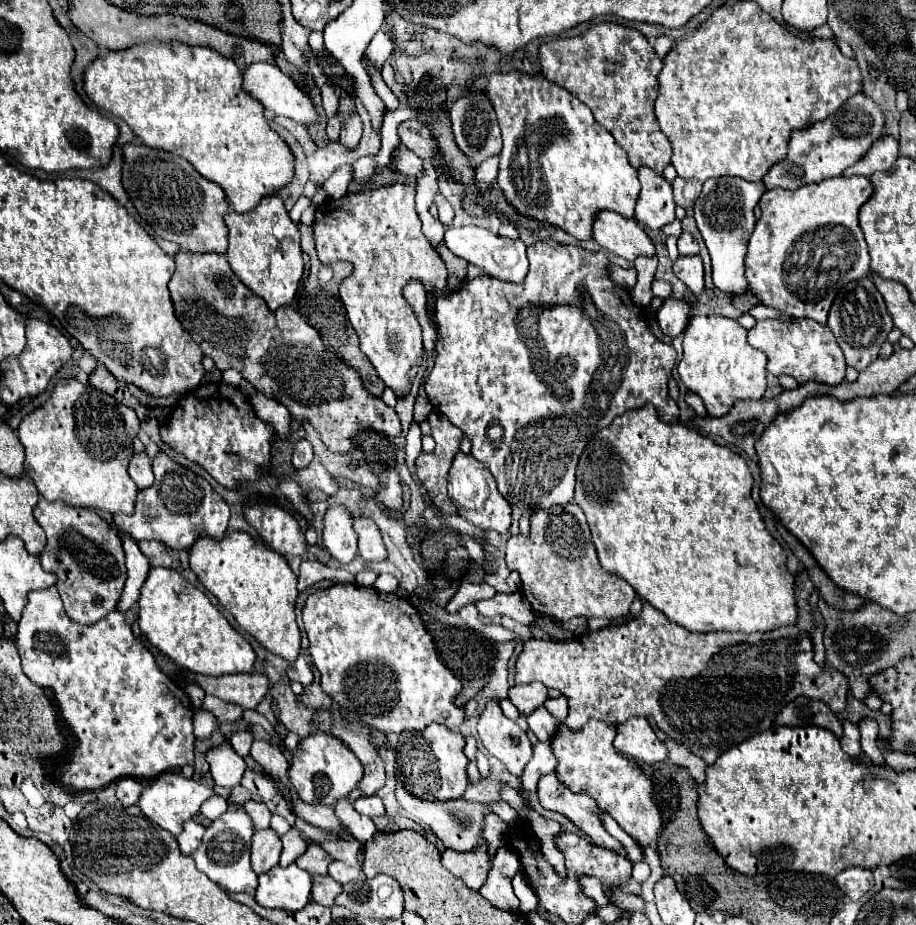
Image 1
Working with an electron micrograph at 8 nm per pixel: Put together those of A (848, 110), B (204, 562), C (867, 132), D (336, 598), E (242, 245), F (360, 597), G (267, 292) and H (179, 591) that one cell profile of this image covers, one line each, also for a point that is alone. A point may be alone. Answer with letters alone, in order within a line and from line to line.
A C
B
D F
E G
H

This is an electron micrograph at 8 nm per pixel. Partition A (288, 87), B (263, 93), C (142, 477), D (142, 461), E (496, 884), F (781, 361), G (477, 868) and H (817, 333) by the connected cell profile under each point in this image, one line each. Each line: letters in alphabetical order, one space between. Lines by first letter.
A B
C D
E
F H
G

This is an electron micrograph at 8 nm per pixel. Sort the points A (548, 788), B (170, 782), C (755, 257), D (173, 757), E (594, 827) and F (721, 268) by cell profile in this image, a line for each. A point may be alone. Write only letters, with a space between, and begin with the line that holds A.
A E
B
C
D
F

